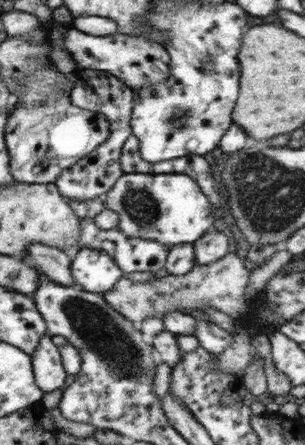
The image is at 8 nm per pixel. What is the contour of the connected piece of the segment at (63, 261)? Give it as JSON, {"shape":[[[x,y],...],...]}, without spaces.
{"shape":[[[33,244],[29,248],[29,257],[25,258],[25,261],[45,273],[51,281],[64,286],[77,287],[71,270],[72,260],[72,254],[45,244]]]}

